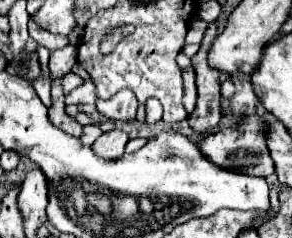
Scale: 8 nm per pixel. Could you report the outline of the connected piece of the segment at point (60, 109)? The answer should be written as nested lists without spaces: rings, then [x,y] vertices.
[[[53,84],[53,86],[51,86],[51,98],[53,98],[53,104],[51,104],[51,108],[49,108],[49,118],[51,118],[53,126],[57,126],[57,128],[61,128],[63,132],[79,138],[83,126],[65,112],[65,102],[63,102],[61,86],[59,86],[59,84]]]

